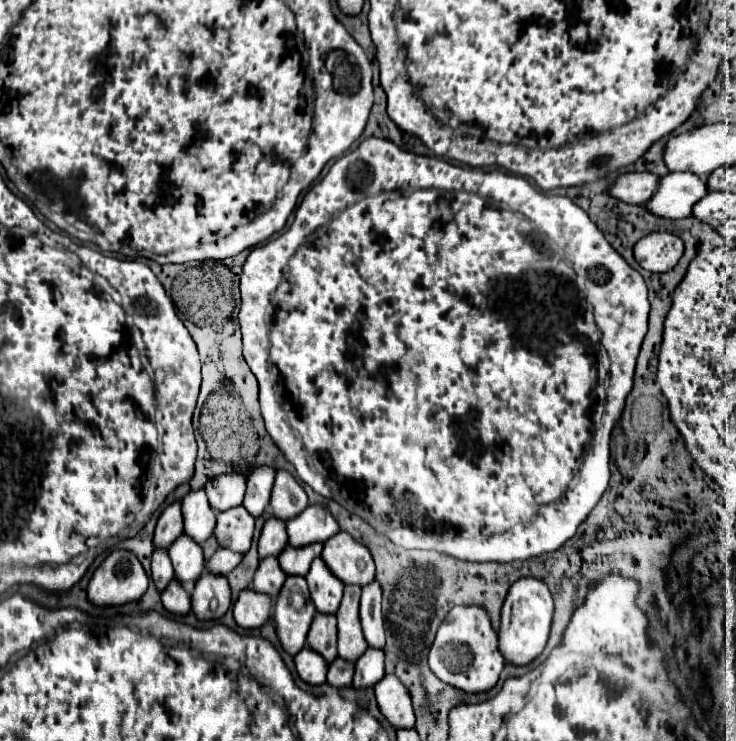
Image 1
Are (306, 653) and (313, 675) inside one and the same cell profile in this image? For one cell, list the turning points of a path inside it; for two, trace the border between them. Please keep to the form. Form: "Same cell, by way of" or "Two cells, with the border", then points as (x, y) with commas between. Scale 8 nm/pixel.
Same cell, by way of (315, 674)

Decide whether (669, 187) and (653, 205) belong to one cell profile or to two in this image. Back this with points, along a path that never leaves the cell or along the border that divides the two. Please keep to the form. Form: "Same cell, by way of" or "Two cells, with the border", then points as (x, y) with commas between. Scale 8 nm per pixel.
Same cell, by way of (664, 198)

